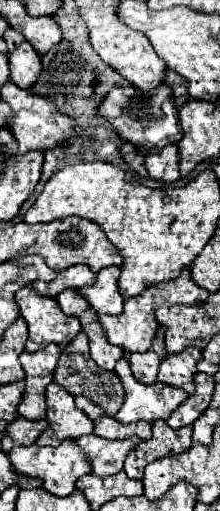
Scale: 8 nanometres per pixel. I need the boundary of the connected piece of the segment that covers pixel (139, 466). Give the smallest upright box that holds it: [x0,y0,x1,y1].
[125,420,191,480]

